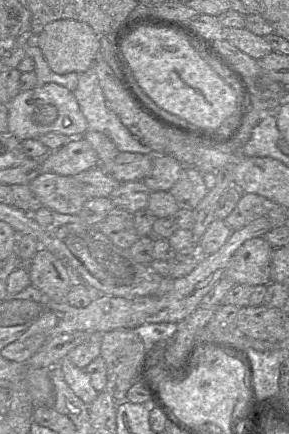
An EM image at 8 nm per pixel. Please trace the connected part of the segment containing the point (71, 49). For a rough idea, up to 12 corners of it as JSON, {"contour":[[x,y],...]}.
{"contour":[[59,19],[34,37],[57,74],[87,71],[100,35]]}

